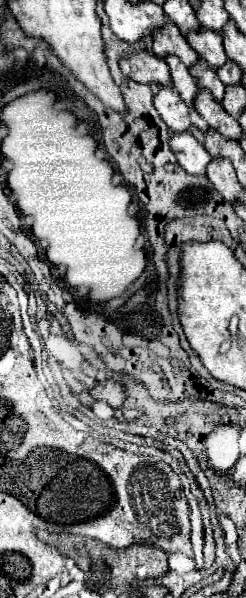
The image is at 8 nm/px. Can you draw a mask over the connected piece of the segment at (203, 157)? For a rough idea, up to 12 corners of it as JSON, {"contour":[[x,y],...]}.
{"contour":[[190,132],[172,134],[184,172],[206,174],[212,158]]}

